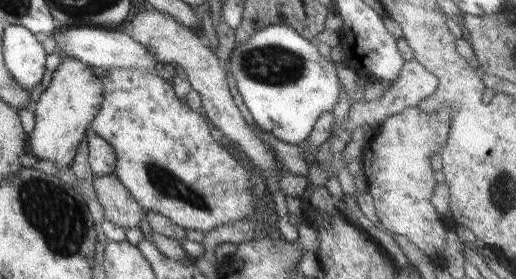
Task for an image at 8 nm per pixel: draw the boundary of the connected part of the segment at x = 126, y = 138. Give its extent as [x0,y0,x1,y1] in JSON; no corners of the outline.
[89,68,257,232]

